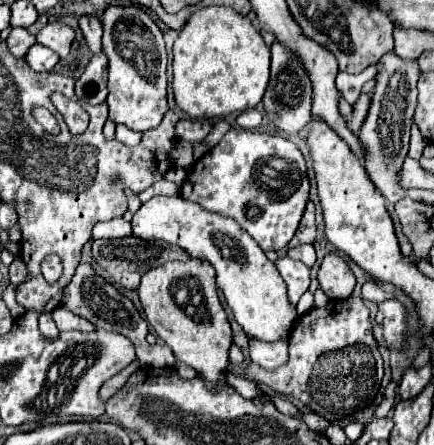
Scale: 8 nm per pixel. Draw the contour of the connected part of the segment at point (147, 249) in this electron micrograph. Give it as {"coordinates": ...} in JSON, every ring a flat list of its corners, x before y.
{"coordinates":[[124,237,124,239,96,239,92,241,92,257,94,261,104,267,118,285,122,285,124,289,138,289,140,285,140,277,150,271,152,267,158,267,162,263,174,261,174,259,188,259,188,253,176,245,168,245,164,241,144,241,138,237]]}

